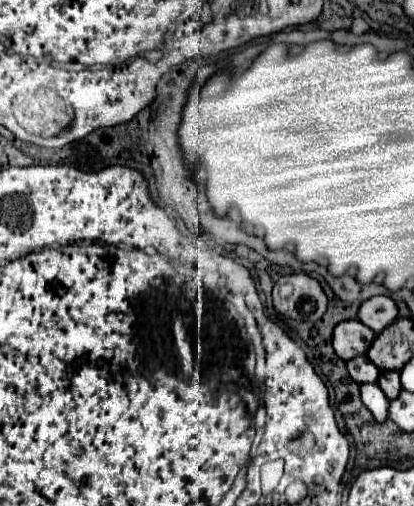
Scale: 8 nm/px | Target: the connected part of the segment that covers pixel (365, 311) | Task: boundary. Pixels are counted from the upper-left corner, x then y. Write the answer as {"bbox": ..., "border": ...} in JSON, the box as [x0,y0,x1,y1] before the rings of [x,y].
{"bbox":[357,297,397,333],"border":[[[371,297],[361,303],[357,311],[357,319],[365,323],[375,333],[381,333],[389,323],[397,319],[397,305],[391,297]]]}

